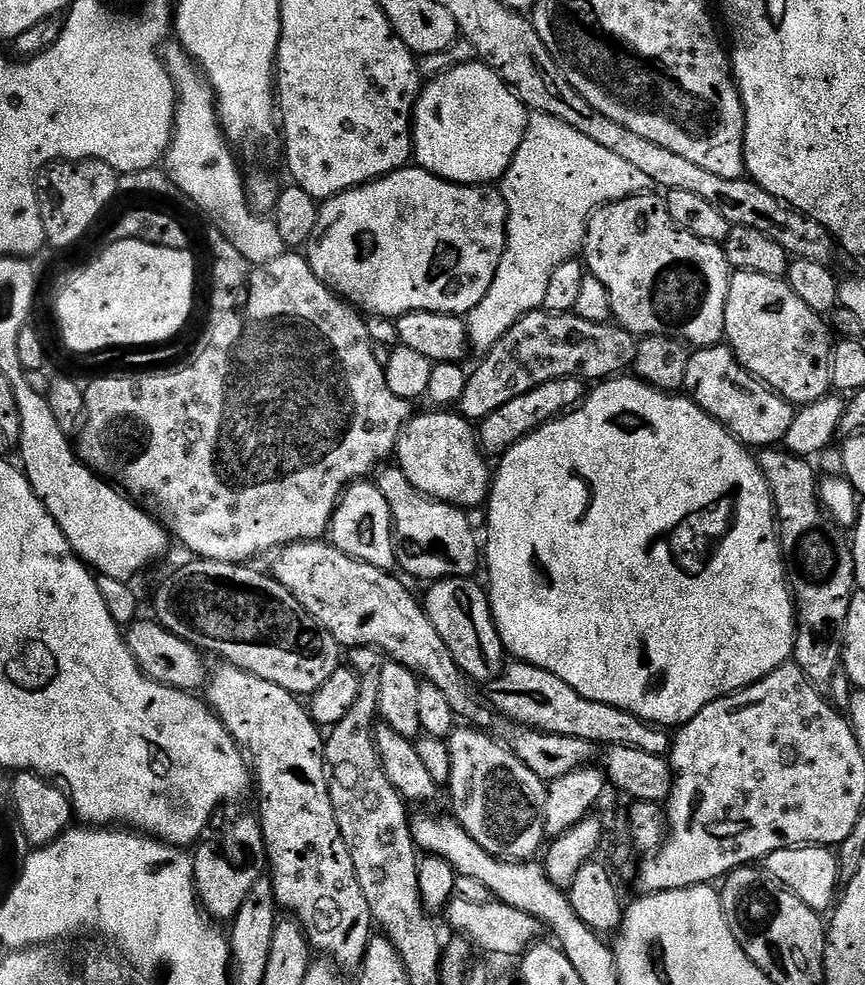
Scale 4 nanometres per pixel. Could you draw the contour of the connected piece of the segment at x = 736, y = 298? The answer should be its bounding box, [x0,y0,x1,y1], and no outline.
[724,271,833,406]

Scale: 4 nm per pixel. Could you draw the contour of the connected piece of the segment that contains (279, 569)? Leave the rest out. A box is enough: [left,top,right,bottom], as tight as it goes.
[270,540,594,780]

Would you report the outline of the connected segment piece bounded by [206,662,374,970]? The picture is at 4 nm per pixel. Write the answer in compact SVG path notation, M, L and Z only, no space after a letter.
M220 662L217 663L217 665L217 668L214 669L213 672L211 669L210 675L206 680L206 689L208 688L206 703L222 722L222 726L226 726L226 730L234 738L234 742L240 747L240 751L243 752L244 759L247 760L248 767L254 777L255 791L260 791L260 812L258 811L258 819L260 829L264 835L266 868L269 868L267 871L270 873L270 879L274 886L277 905L279 905L283 911L285 908L285 910L288 911L285 913L299 924L300 929L302 929L305 936L308 937L309 945L311 945L315 951L317 948L320 954L331 958L341 969L359 969L361 961L364 960L364 951L370 939L370 931L368 932L368 930L371 927L373 928L374 921L370 910L366 906L366 898L362 898L362 886L358 886L358 878L354 874L354 864L350 862L350 854L346 850L346 844L342 842L342 834L338 830L338 822L334 818L334 806L330 802L330 794L328 793L328 770L324 767L325 737L322 735L321 729L313 722L307 707L301 703L296 693L282 690L282 686L274 686L274 682L266 682L266 678L258 678L258 674L247 672L233 664Z

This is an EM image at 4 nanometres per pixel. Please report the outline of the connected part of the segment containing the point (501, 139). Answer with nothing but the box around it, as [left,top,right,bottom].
[412,62,530,186]

